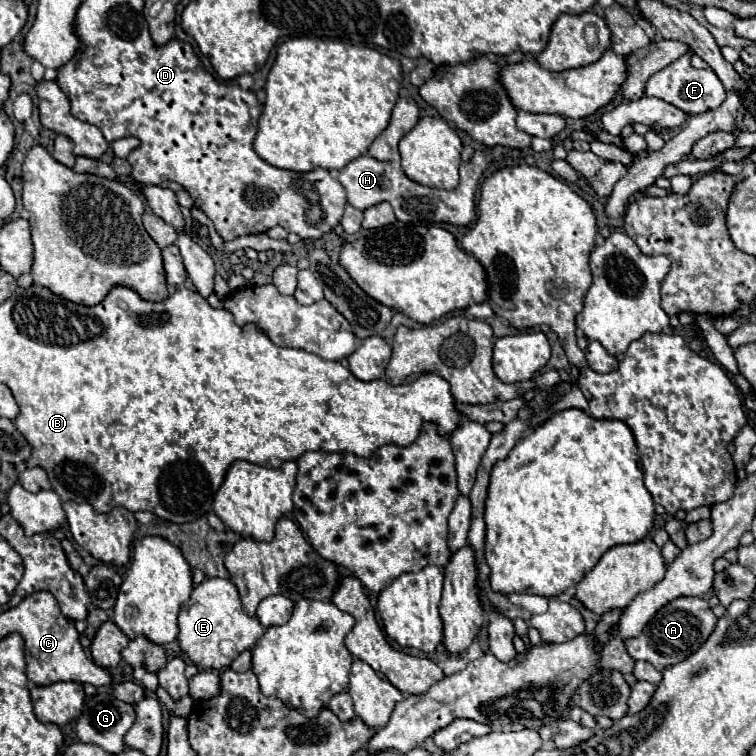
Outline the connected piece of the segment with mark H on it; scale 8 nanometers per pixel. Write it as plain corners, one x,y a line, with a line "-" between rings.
493,146
487,150
475,150
469,162
463,162
459,168
461,182
453,190
437,190
423,184
417,184
405,176
401,168
395,168
391,162
379,162
371,156
359,156
351,160
339,174
337,180
347,190
347,202
357,210
367,210
379,202
389,202
395,210
397,220
401,222
423,222
423,224
455,224
469,226
475,220
475,190
489,162
499,162
503,158
521,158
523,152
507,146

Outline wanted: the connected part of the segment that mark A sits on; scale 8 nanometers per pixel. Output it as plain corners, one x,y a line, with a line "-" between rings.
677,598
661,608
653,620
643,628
639,638
627,640
627,652
633,660
645,660
653,664
657,670
665,670
671,664
687,660
701,644
709,638
717,624
717,616
713,614
711,606
703,598

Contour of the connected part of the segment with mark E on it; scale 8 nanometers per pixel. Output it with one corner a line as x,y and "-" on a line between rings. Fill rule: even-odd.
205,578
193,588
191,598
183,604
179,616
181,650
203,670
225,670
243,652
251,650
263,636
265,628
251,618
239,600
237,588
225,578

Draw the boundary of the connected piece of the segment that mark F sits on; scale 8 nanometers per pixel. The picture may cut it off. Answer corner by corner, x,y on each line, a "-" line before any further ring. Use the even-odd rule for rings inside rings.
683,54
673,64
669,64
667,68
659,70
657,74
653,74
649,78
647,88
645,88
645,96
661,98
661,100
673,104
675,108
683,110
687,116
693,116
693,114
703,114
707,110
717,108
725,100
725,88
723,88
721,80
717,78
717,74
713,70
697,70
697,68
693,68
691,58

